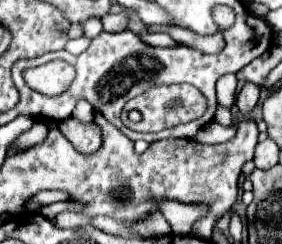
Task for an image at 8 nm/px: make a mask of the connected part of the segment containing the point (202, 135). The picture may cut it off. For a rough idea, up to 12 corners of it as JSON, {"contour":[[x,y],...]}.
{"contour":[[216,121],[200,129],[194,139],[198,143],[218,145],[236,135],[234,127]]}

